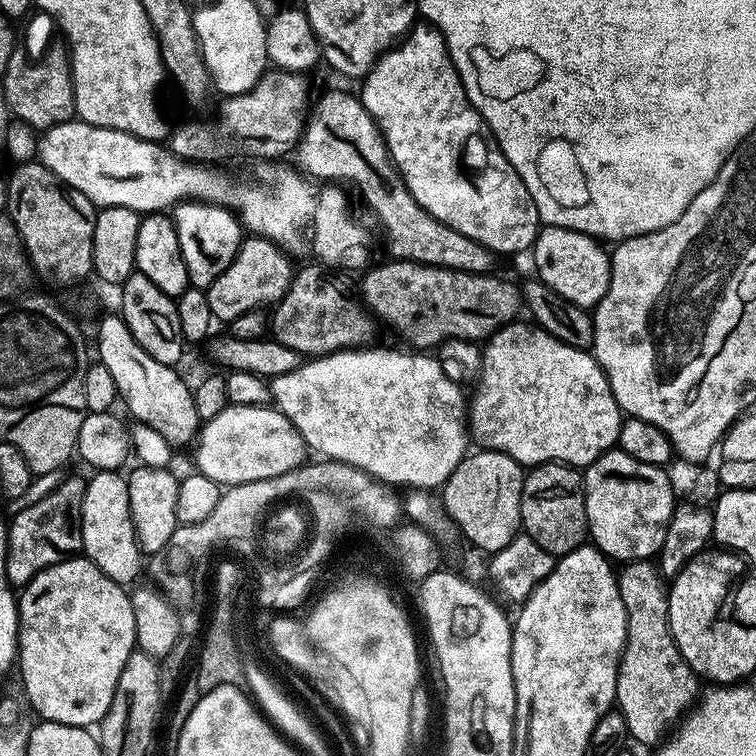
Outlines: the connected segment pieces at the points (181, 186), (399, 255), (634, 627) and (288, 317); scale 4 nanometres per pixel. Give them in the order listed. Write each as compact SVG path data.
M76 118L58 126L45 129L37 143L37 155L56 177L62 178L67 185L74 187L89 198L98 208L110 205L126 206L141 214L164 212L181 202L215 202L229 210L235 210L245 229L249 233L263 236L265 240L284 249L293 257L300 256L308 248L308 236L312 239L312 252L317 261L324 266L337 264L340 268L369 267L368 248L364 245L364 232L360 228L352 228L348 221L348 200L336 186L320 186L311 179L300 178L301 173L295 167L287 168L280 162L272 162L268 172L260 176L260 180L240 180L235 184L224 172L215 172L215 167L205 166L200 162L183 160L173 154L171 147L155 140L143 140L131 136L129 132L113 128L94 126Z
M348 92L326 93L320 109L317 112L315 109L310 123L304 129L304 135L298 141L299 148L299 167L309 177L320 182L349 180L356 184L365 202L376 211L388 235L388 248L395 259L412 260L415 264L429 264L479 276L495 269L492 267L498 260L497 253L482 246L482 242L474 242L466 238L466 234L458 234L458 230L438 222L429 212L422 210L418 202L414 202L396 165L388 157L388 148L384 145L380 127L372 121L372 115L365 110L359 95L352 93L351 96Z
M634 560L625 563L621 568L624 569L619 569L618 579L622 594L622 606L626 606L626 642L618 670L615 707L625 719L625 724L628 727L627 735L632 740L634 738L640 744L653 744L654 746L665 739L664 730L697 703L698 677L686 662L686 658L682 658L672 637L670 618L668 617L669 585L666 583L665 577L660 575L659 567L646 560Z
M316 262L311 263L305 268L295 269L286 294L280 303L275 305L276 314L271 315L271 335L278 342L282 342L282 346L290 346L290 350L299 352L304 358L329 356L332 352L345 350L360 350L371 345L372 335L376 332L372 325L373 317L336 285L336 280L328 273L331 271L327 267Z

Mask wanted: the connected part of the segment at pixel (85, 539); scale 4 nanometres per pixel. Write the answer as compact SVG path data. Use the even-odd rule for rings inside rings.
M93 471L91 475L84 486L80 515L83 555L94 562L106 578L125 586L135 585L140 572L142 576L142 553L134 534L127 479L119 471Z

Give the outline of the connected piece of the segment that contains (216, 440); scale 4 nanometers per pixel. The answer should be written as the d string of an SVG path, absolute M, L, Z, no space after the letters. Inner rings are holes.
M229 404L222 410L222 414L203 421L194 444L195 448L194 461L199 472L206 474L206 478L221 486L278 478L278 474L286 474L301 467L305 463L304 452L306 453L304 440L298 434L296 427L280 413L280 409L262 404L258 406Z

